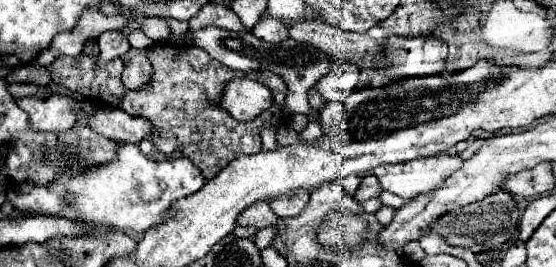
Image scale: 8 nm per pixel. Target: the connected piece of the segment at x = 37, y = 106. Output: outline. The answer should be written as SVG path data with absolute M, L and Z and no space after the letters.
M54 93L48 99L24 97L24 99L16 99L16 103L20 109L28 113L32 131L48 131L48 133L52 131L64 133L72 129L76 123L74 107L84 107L86 111L90 111L88 101L76 101L60 93Z

